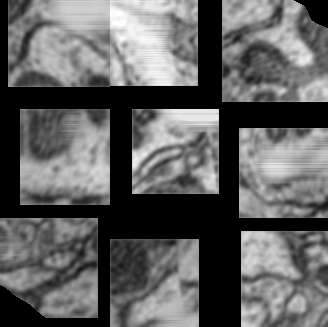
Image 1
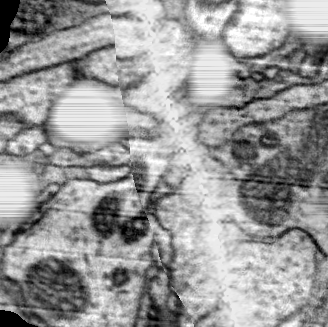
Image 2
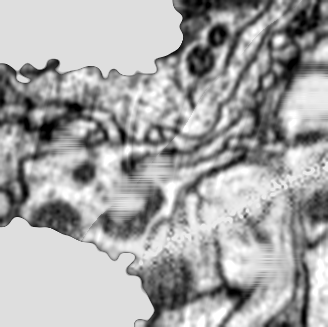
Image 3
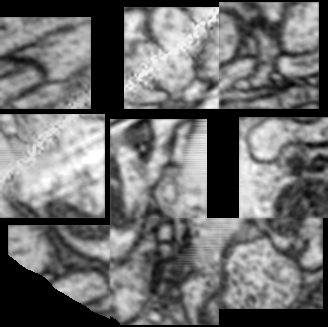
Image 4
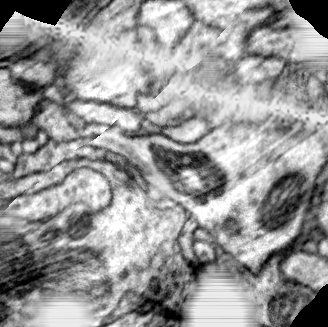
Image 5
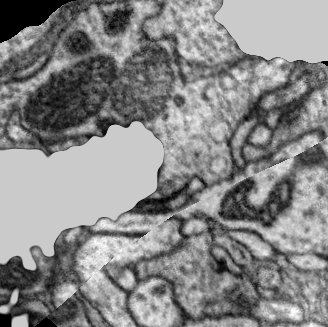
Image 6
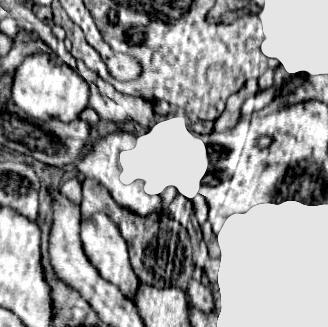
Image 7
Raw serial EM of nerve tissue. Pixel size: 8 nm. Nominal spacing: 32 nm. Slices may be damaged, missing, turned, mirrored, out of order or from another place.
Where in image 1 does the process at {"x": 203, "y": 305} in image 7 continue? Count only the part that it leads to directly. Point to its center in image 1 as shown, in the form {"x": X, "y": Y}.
{"x": 58, "y": 260}

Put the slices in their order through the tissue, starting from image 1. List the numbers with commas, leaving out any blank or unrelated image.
1, 7, 2, 3, 5, 6, 4

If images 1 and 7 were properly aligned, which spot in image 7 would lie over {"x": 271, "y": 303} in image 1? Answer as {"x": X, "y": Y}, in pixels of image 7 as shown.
{"x": 91, "y": 212}

